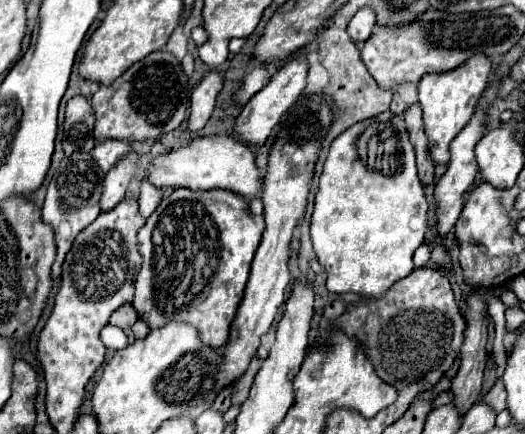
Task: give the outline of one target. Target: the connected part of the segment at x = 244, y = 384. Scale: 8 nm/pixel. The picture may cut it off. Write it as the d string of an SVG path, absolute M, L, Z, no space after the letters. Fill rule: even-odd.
M254 358L254 360L250 362L248 370L246 370L246 372L244 372L236 382L234 382L234 386L232 386L232 406L240 406L240 404L248 398L250 386L252 386L254 376L256 376L256 372L258 372L260 366L262 366L262 360Z

